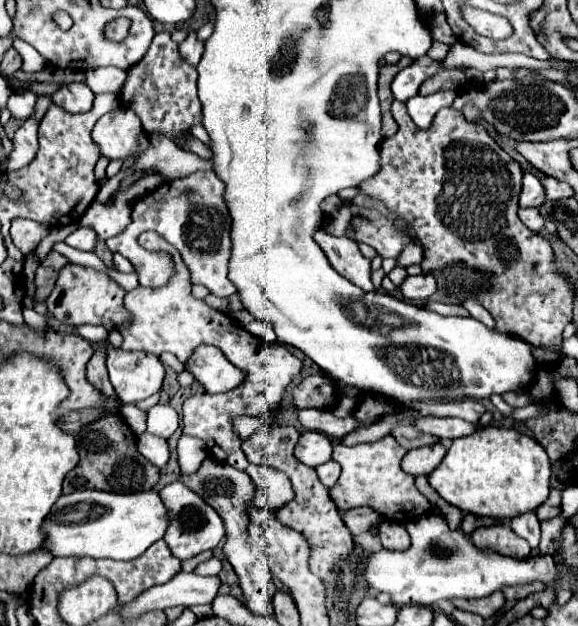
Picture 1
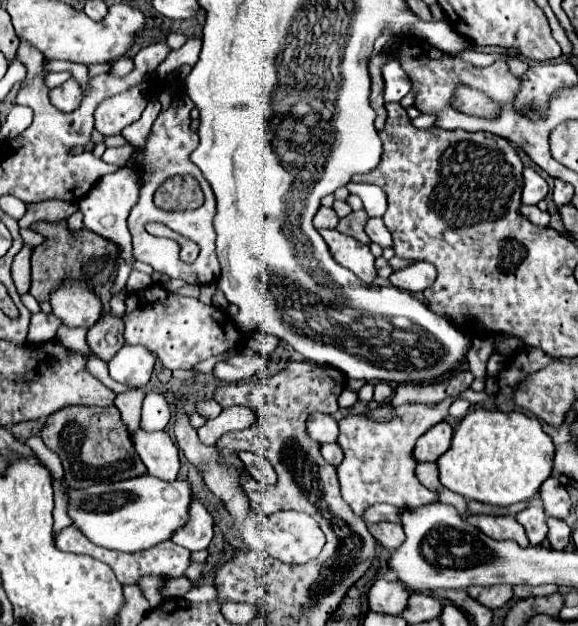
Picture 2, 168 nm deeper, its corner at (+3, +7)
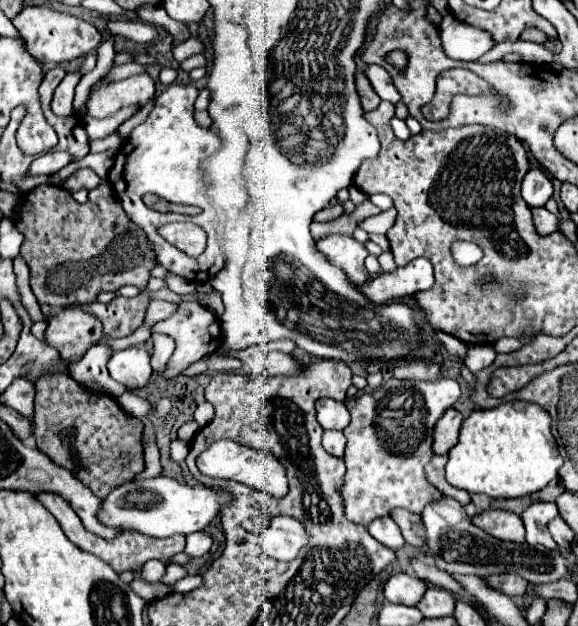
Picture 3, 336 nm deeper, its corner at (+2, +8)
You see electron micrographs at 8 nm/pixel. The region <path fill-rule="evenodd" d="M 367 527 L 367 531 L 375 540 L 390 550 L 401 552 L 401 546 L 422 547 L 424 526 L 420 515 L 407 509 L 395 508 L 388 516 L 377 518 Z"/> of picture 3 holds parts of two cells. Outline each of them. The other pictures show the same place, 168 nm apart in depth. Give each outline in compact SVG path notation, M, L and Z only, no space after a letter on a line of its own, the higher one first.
M395 508L390 510L389 516L399 525L407 546L410 547L411 544L416 546L415 549L422 547L424 526L420 521L420 515L409 512L407 509Z
M390 516L377 518L367 527L367 531L375 540L387 546L390 550L401 552L401 546L407 546L399 525Z

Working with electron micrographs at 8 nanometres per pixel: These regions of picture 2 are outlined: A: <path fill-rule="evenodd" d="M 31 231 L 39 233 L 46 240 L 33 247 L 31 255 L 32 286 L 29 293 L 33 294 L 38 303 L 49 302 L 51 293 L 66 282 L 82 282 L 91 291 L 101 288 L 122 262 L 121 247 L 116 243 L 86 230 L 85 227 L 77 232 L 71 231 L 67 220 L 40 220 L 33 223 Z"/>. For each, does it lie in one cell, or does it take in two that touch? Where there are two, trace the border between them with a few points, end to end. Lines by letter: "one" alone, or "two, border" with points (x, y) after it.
A: one

